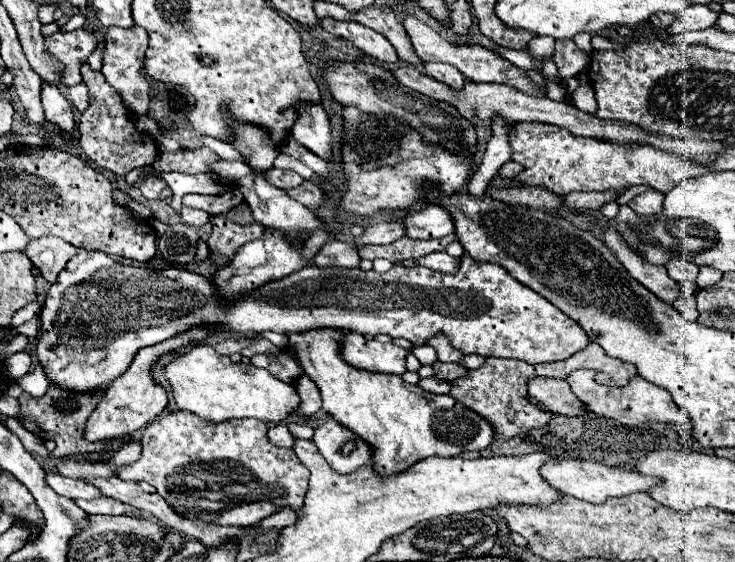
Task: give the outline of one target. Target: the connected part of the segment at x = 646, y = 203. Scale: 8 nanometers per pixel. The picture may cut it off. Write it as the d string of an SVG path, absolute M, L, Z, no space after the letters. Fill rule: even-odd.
M646 190L646 192L638 194L634 200L630 200L628 206L640 216L654 216L662 210L662 202L664 202L664 194L654 192L654 190Z

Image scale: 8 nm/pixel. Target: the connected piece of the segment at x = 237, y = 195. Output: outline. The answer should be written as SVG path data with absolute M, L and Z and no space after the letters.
M230 190L218 196L202 196L202 194L186 194L182 198L182 204L188 208L198 208L204 210L212 216L216 214L226 214L232 208L236 208L242 202L242 192L240 190Z

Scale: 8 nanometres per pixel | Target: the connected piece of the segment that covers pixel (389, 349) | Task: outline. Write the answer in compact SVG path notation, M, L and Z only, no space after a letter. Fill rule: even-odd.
M358 332L346 334L342 356L348 364L370 370L370 372L388 372L388 374L404 374L406 372L406 348L394 346L392 342L382 344L378 340L366 340Z

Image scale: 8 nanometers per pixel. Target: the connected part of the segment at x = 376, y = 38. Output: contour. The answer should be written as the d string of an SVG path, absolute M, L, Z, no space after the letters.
M322 20L320 26L334 36L350 40L354 46L358 46L364 54L380 60L380 62L396 62L398 54L394 46L372 28L366 28L358 22L338 22L338 20Z

